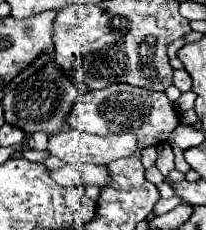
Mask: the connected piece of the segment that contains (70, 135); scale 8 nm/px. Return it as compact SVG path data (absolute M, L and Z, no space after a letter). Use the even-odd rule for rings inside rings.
M67 130L49 136L47 152L63 162L91 162L109 164L119 158L127 158L137 150L135 134L111 134L95 136L81 130Z

